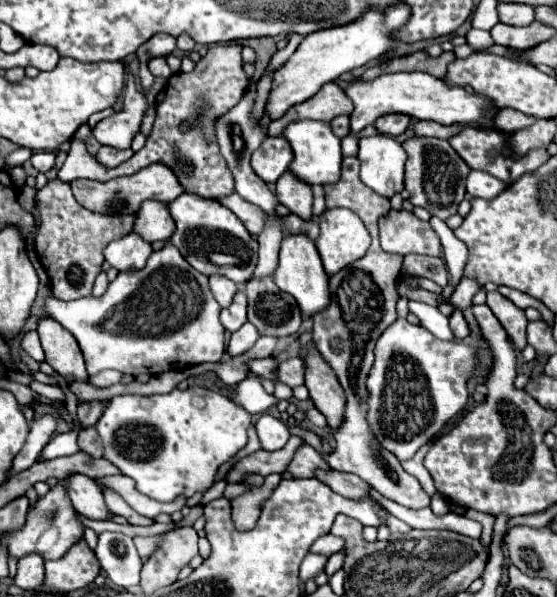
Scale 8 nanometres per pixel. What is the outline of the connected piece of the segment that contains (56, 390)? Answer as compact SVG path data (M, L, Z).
M35 380L30 384L30 388L48 400L66 403L66 396L60 387L43 384Z

